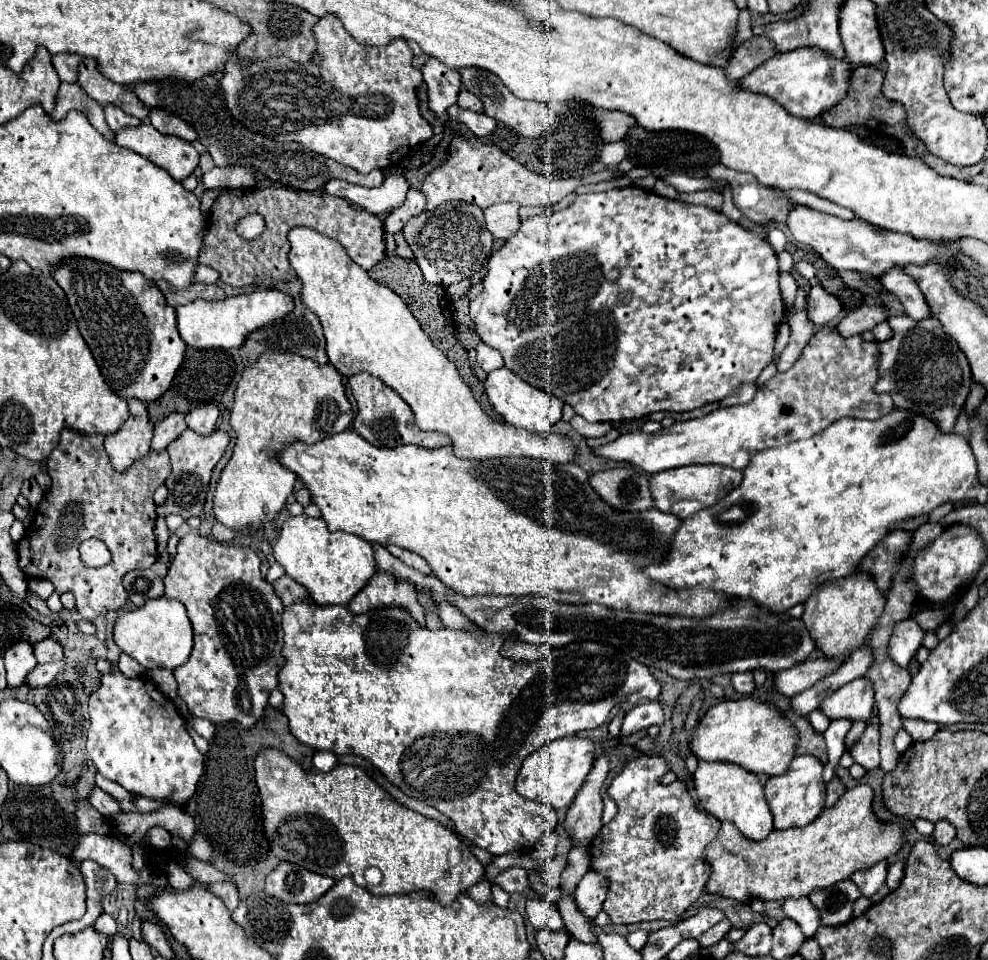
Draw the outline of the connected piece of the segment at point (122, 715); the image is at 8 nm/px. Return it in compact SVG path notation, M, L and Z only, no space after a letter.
M118 664L102 676L100 688L90 694L90 730L86 750L108 780L118 782L136 796L170 798L184 804L196 790L204 758L196 750L172 700L150 678L126 678Z

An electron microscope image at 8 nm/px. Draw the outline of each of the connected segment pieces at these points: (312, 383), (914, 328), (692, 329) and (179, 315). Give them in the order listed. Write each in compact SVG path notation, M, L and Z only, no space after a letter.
M266 352L260 356L252 368L242 372L236 386L230 424L238 438L214 492L216 520L236 532L258 532L274 522L298 482L298 476L278 462L276 452L292 442L314 444L340 434L350 420L352 408L334 366L318 366L310 358L292 352Z
M894 316L888 318L888 324L894 336L880 342L876 390L888 392L896 408L924 414L938 422L942 430L950 430L970 392L972 374L964 352L944 332L936 318L916 322L908 316Z
M626 186L598 194L580 194L574 204L548 212L536 214L522 222L520 230L506 240L488 260L488 274L484 278L484 290L470 302L470 318L484 344L496 348L506 368L518 374L528 384L542 388L562 402L570 404L576 414L588 422L620 422L638 420L654 412L690 412L708 402L718 402L738 390L742 384L750 384L758 378L762 368L772 360L774 338L784 318L784 302L778 286L778 258L772 246L756 232L742 228L728 220L722 212L706 206L682 204L654 194L652 190Z
M252 290L240 296L232 296L220 302L214 300L196 300L192 304L184 304L176 308L176 320L178 320L178 332L182 340L192 348L242 348L248 336L264 328L268 324L274 324L276 320L282 320L294 312L294 300L288 294L282 294L280 290Z

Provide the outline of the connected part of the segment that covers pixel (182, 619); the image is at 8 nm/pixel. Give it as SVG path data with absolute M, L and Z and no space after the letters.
M168 598L148 600L142 608L120 614L114 624L114 642L122 652L132 656L144 668L168 668L174 670L184 664L192 652L192 626L186 614L186 608Z

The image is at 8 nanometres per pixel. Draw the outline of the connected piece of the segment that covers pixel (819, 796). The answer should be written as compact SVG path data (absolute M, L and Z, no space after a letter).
M810 754L796 756L792 760L788 772L768 778L764 792L766 792L766 800L772 808L774 828L784 830L790 826L810 824L824 810L824 800L826 800L826 786L822 780L822 762Z

